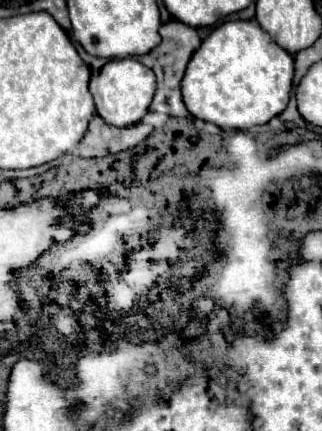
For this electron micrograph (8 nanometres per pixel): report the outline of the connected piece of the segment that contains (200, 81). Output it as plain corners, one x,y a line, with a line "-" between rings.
230,20
214,28
194,52
182,80
182,96
194,118
220,128
246,130
284,112
292,92
292,76
292,56
256,20

